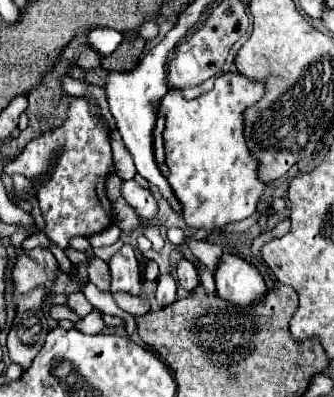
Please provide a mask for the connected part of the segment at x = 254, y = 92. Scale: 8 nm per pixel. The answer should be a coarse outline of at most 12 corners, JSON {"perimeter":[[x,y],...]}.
{"perimeter":[[223,73],[159,107],[183,219],[215,229],[263,193],[243,111],[263,83]]}

